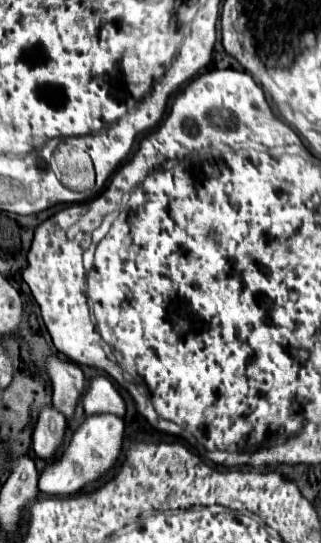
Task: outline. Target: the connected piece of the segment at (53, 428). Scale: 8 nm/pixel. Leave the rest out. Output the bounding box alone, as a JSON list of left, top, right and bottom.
[32,405,66,459]

